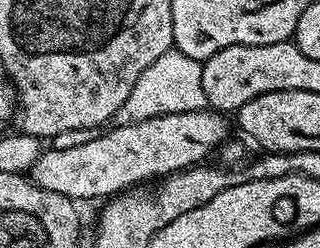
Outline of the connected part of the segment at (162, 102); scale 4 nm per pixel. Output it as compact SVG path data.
M171 49L163 53L163 57L151 61L151 65L143 69L139 81L135 81L135 89L131 89L131 97L127 97L123 105L119 105L115 116L116 122L138 123L160 115L206 110L201 64L202 60L187 57L187 53L176 49Z

